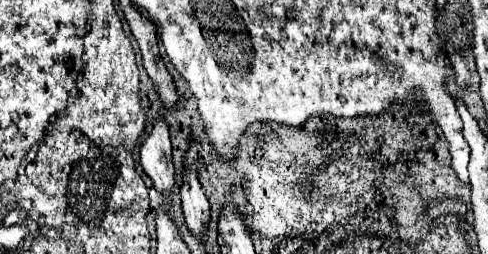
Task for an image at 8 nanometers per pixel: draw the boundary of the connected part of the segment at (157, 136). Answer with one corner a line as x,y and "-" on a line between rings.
155,116
153,130
141,146
141,168
161,194
169,194
169,188
175,184
175,168
171,162
169,124
163,116

